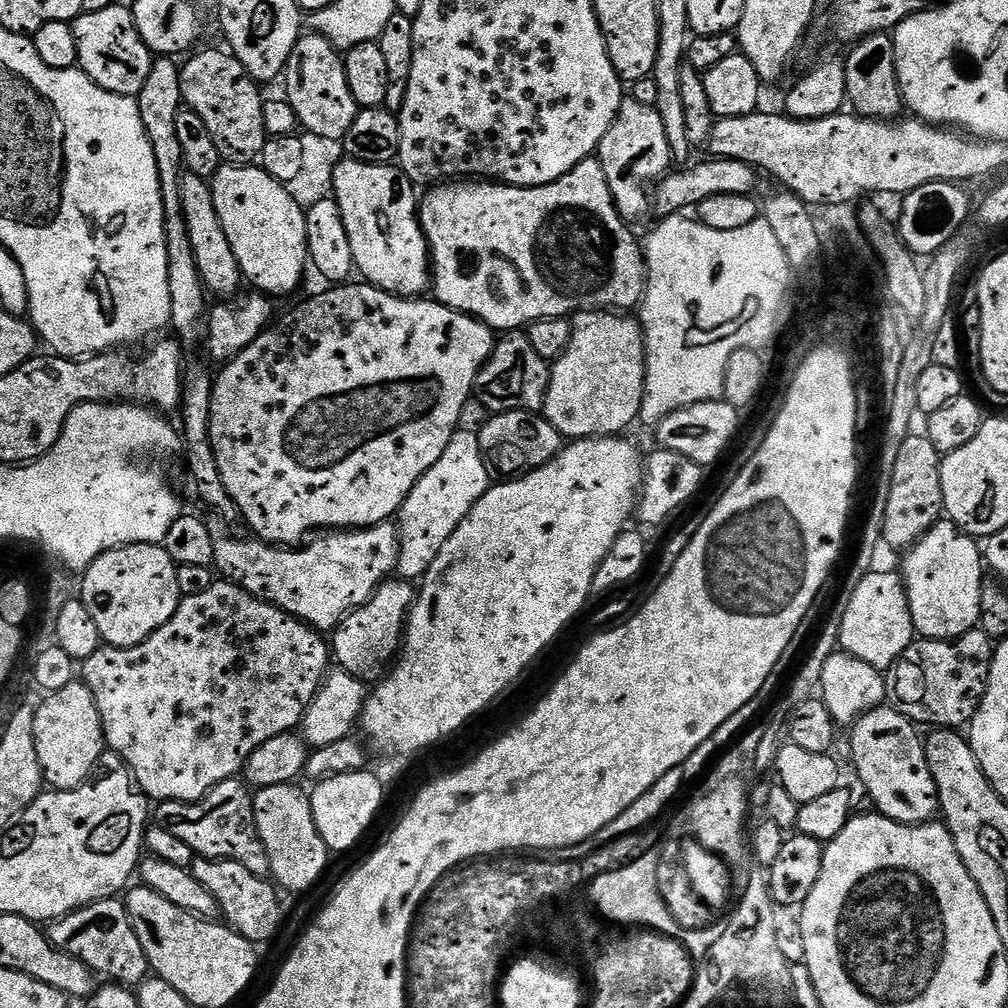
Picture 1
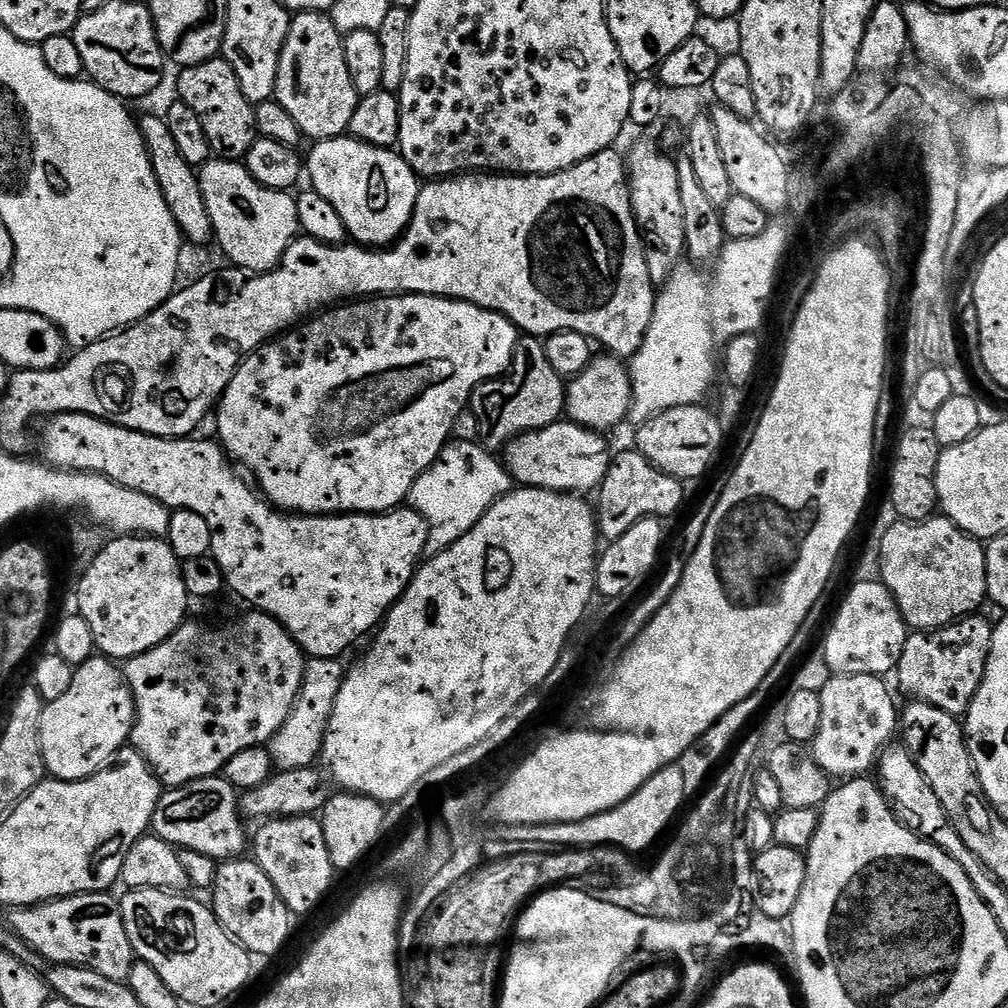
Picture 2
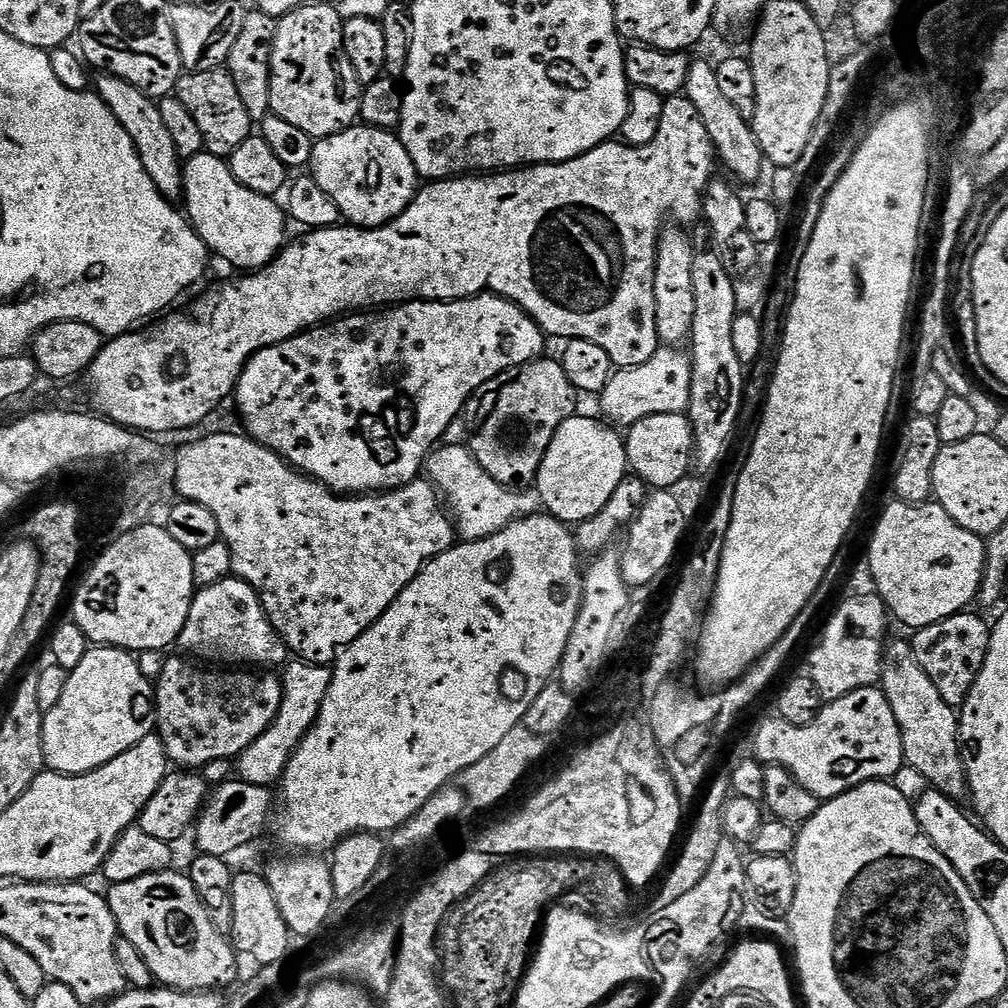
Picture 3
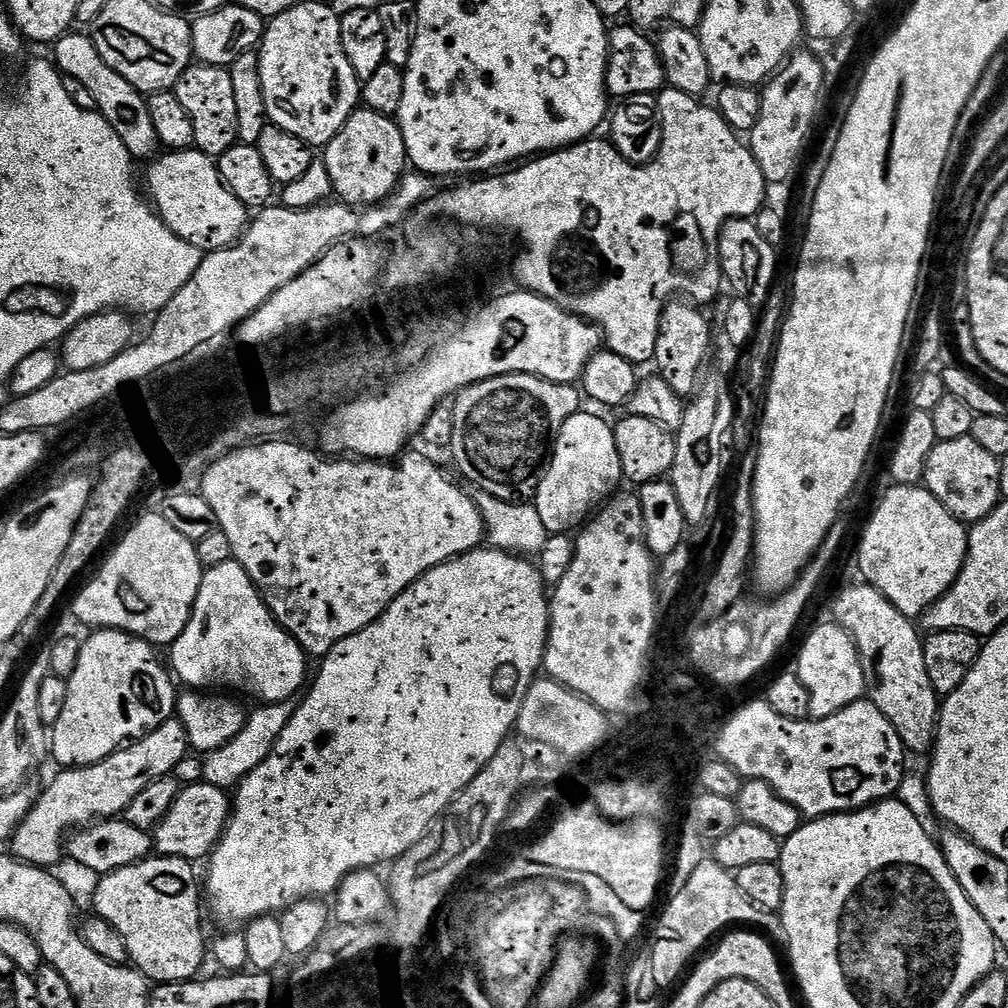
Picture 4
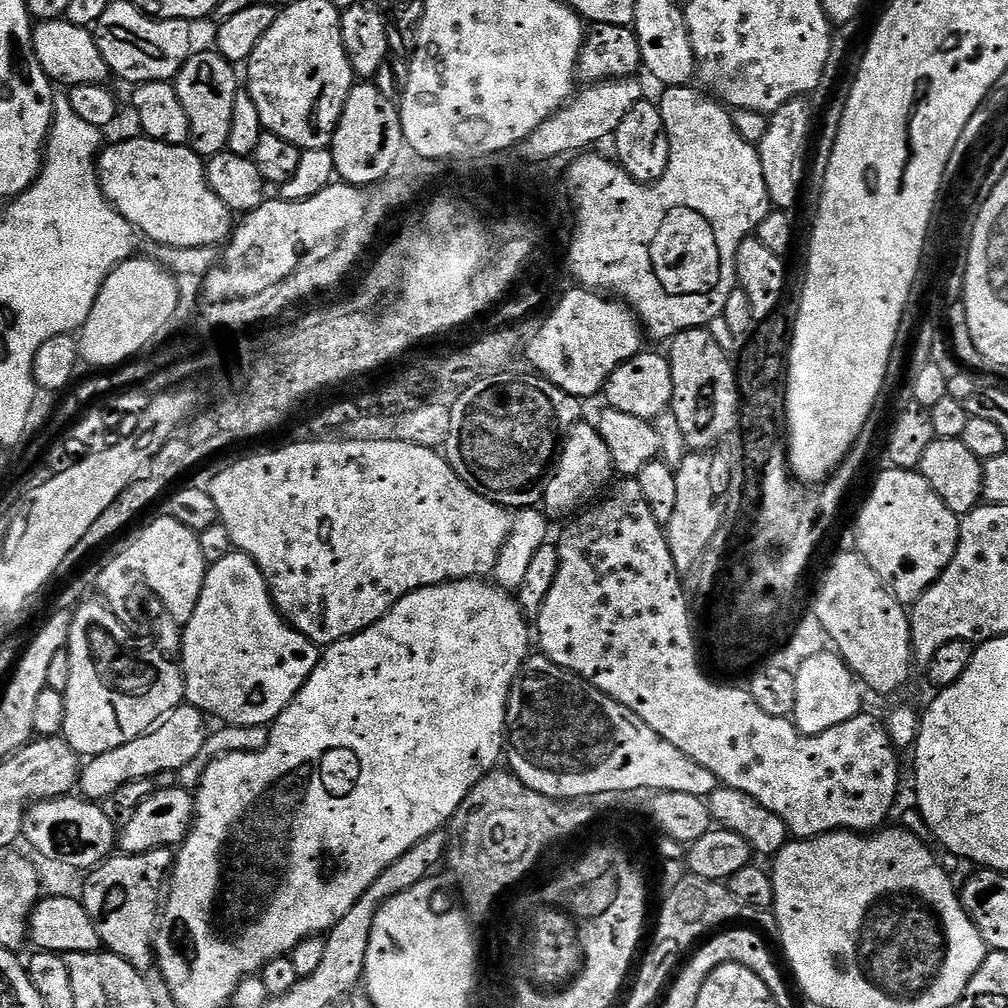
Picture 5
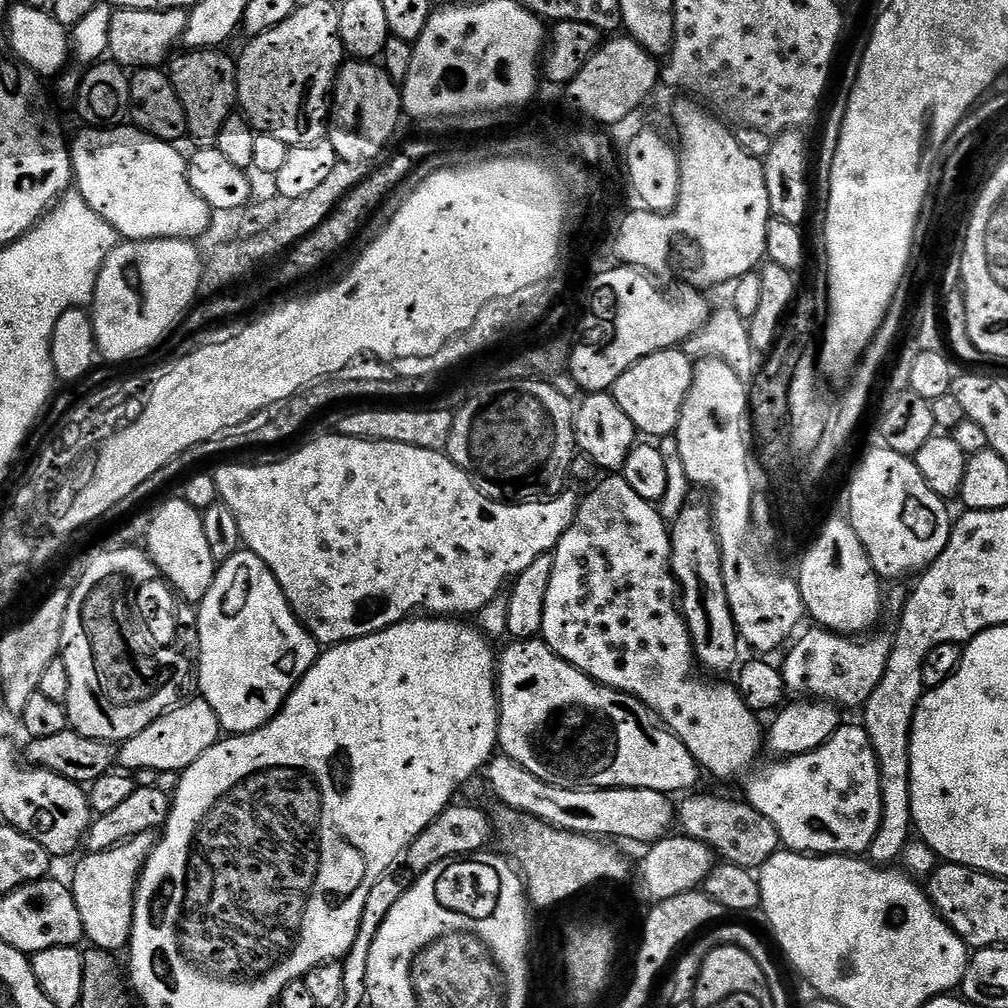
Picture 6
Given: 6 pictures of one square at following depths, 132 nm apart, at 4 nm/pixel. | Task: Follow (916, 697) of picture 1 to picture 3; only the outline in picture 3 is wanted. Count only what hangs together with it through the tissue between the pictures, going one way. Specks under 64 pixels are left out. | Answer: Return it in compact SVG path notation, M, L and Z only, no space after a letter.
M965 610L950 618L942 618L942 622L934 622L925 628L915 629L911 637L912 653L926 670L926 678L934 682L938 694L942 694L942 702L954 709L960 709L966 702L982 666L986 662L988 647L992 641L992 628L978 613Z

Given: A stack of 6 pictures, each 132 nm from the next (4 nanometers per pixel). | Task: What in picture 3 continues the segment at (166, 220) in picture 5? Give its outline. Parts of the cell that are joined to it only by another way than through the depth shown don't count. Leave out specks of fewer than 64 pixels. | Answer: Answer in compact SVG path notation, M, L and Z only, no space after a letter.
M203 151L187 157L183 165L182 208L192 229L204 239L209 253L216 255L217 252L226 263L240 268L236 270L267 268L286 243L285 209L281 205L279 208L273 197L246 190L246 186L234 178L227 159Z

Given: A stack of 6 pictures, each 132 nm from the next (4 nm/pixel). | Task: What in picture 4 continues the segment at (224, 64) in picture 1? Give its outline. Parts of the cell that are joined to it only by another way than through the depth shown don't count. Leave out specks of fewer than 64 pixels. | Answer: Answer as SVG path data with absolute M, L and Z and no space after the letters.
M193 63L178 78L175 89L178 102L182 102L186 114L190 114L190 122L194 122L194 148L207 156L219 158L230 150L230 146L238 143L238 106L234 102L234 82L228 68L219 68L213 64Z

